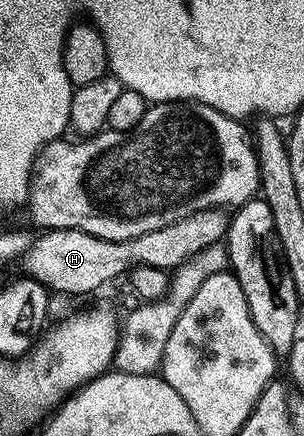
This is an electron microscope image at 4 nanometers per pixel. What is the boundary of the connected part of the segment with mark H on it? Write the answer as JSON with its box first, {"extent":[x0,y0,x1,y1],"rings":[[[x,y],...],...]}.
{"extent":[20,206,230,297],"rings":[[[227,206],[206,207],[176,222],[150,230],[138,238],[124,242],[108,242],[107,239],[92,237],[76,229],[46,229],[38,240],[31,242],[20,256],[26,266],[25,274],[35,279],[51,292],[67,297],[81,291],[94,291],[105,279],[113,275],[125,276],[138,265],[154,266],[167,271],[183,266],[194,254],[221,242],[230,228],[230,211]]]}

